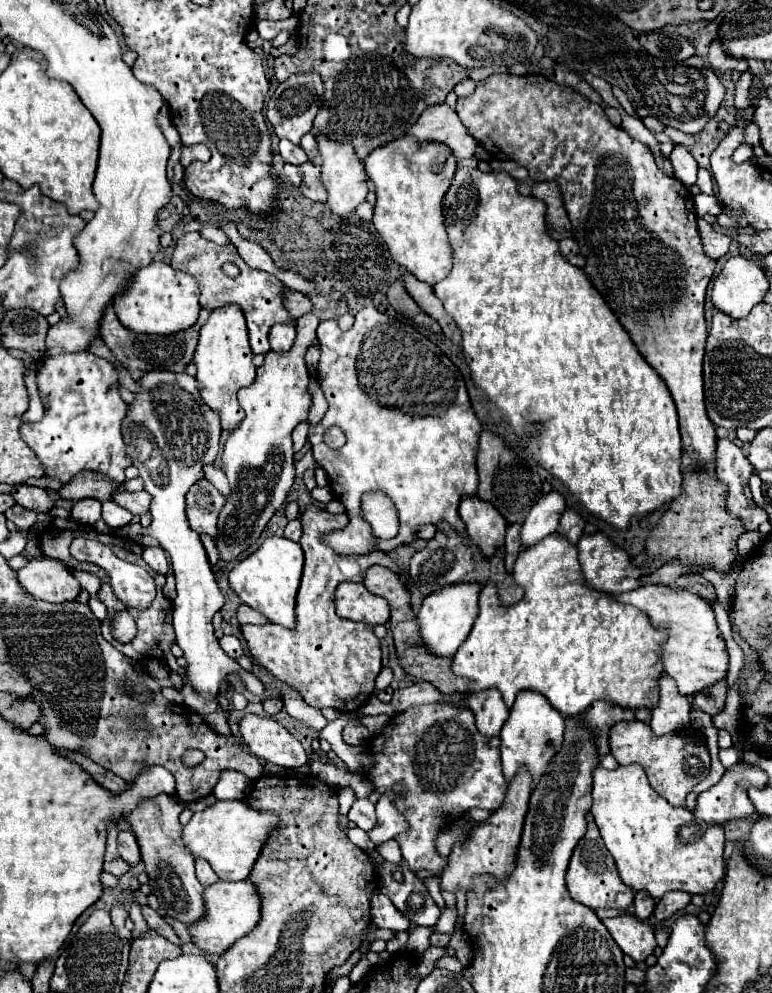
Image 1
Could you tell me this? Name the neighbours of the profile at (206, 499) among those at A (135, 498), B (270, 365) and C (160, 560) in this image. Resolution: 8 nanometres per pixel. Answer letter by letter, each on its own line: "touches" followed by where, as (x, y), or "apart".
A: apart
B: touches (217, 517)
C: apart

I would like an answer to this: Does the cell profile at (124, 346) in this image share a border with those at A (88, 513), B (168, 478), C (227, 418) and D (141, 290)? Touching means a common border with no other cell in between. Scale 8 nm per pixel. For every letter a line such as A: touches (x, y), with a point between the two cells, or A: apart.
A: apart
B: touches (159, 369)
C: touches (198, 335)
D: touches (151, 333)

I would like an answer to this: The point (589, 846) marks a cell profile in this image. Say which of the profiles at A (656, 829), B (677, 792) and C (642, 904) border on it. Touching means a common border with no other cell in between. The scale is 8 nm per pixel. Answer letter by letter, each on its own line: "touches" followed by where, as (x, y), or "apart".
A: touches (612, 857)
B: apart
C: touches (633, 898)

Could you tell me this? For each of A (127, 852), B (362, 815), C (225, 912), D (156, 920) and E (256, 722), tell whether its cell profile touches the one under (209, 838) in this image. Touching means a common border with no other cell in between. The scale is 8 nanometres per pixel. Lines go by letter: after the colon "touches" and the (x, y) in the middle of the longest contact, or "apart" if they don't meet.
A: apart
B: apart
C: touches (232, 881)
D: apart
E: apart

